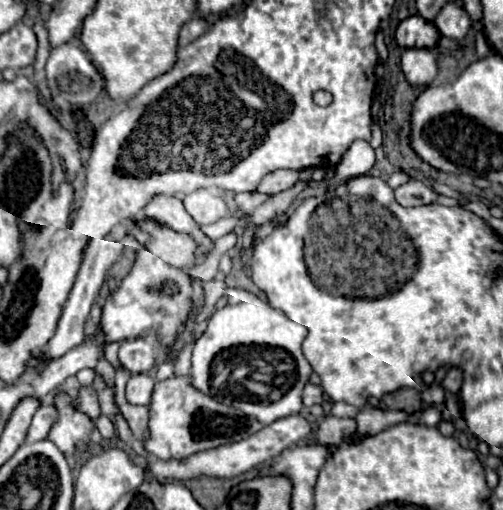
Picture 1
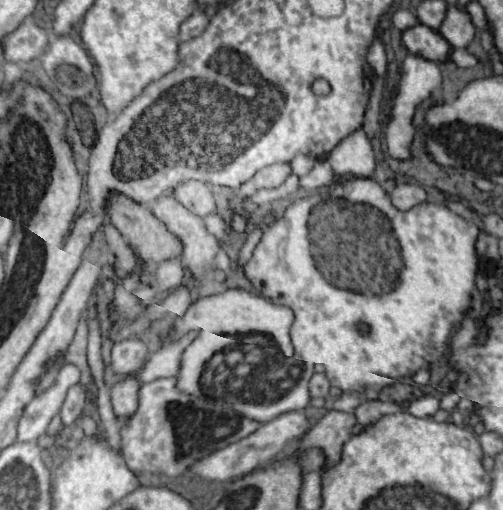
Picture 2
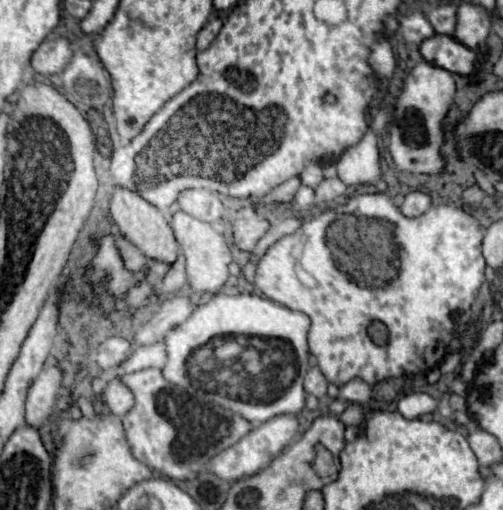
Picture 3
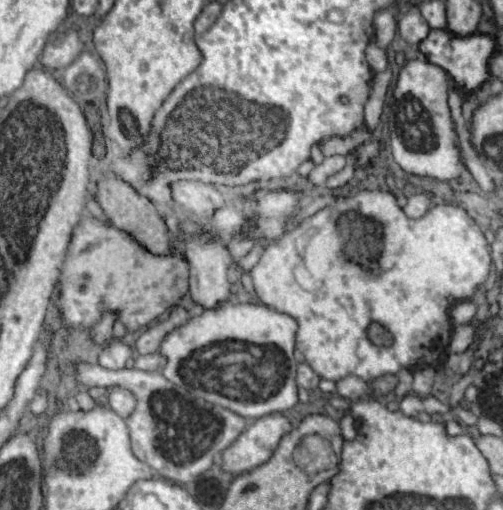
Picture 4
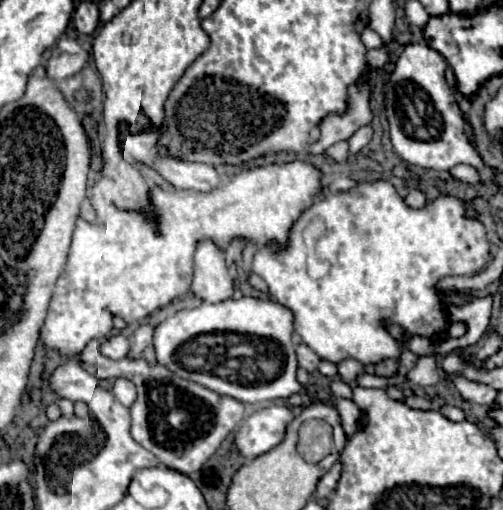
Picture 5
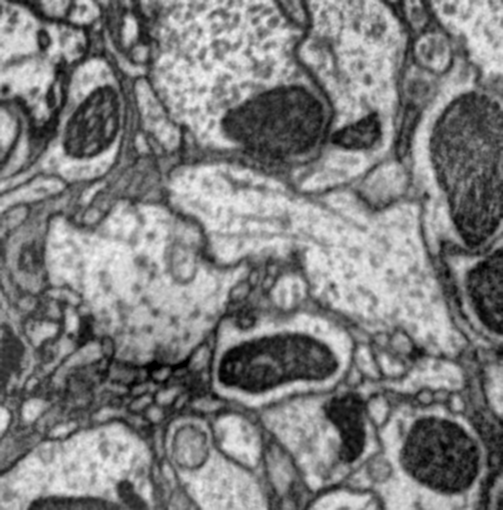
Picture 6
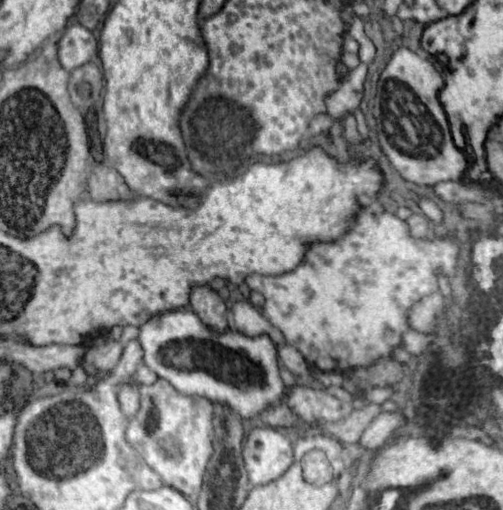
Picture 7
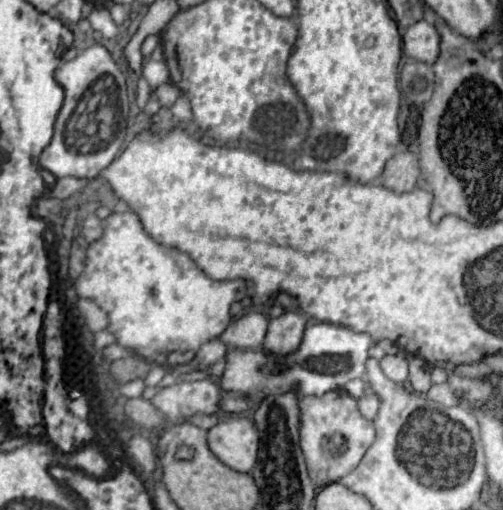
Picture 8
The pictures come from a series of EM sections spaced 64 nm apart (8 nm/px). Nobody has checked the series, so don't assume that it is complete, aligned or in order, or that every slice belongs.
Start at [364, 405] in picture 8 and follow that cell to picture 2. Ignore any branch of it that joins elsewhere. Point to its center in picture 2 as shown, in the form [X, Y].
[125, 396]

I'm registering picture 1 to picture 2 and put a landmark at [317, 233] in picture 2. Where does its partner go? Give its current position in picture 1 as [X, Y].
[319, 232]

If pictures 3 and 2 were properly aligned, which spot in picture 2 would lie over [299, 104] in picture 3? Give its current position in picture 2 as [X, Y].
[294, 90]

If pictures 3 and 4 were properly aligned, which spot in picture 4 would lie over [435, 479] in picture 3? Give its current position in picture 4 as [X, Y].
[439, 483]

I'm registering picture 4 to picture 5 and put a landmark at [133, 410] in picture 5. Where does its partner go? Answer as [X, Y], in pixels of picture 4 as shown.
[131, 423]

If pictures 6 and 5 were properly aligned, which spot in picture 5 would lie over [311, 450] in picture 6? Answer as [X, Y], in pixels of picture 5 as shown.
[193, 434]

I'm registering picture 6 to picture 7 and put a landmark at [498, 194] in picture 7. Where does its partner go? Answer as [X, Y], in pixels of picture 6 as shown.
[13, 192]

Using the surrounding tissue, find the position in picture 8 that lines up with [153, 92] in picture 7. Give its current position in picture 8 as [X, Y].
[346, 90]

